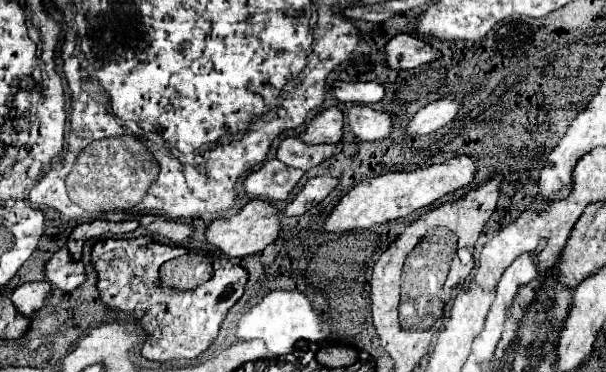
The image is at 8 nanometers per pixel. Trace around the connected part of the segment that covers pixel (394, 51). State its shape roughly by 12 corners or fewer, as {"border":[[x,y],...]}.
{"border":[[394,35],[384,45],[386,67],[414,69],[440,57],[424,39]]}

